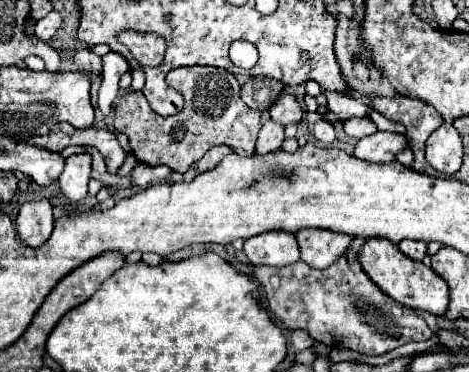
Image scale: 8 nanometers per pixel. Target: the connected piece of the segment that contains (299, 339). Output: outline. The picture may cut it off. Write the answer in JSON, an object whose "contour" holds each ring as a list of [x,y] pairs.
{"contour":[[[294,330],[290,334],[290,342],[292,342],[292,348],[294,348],[296,354],[302,352],[302,350],[306,350],[306,348],[310,348],[314,344],[314,340],[304,330]]]}

